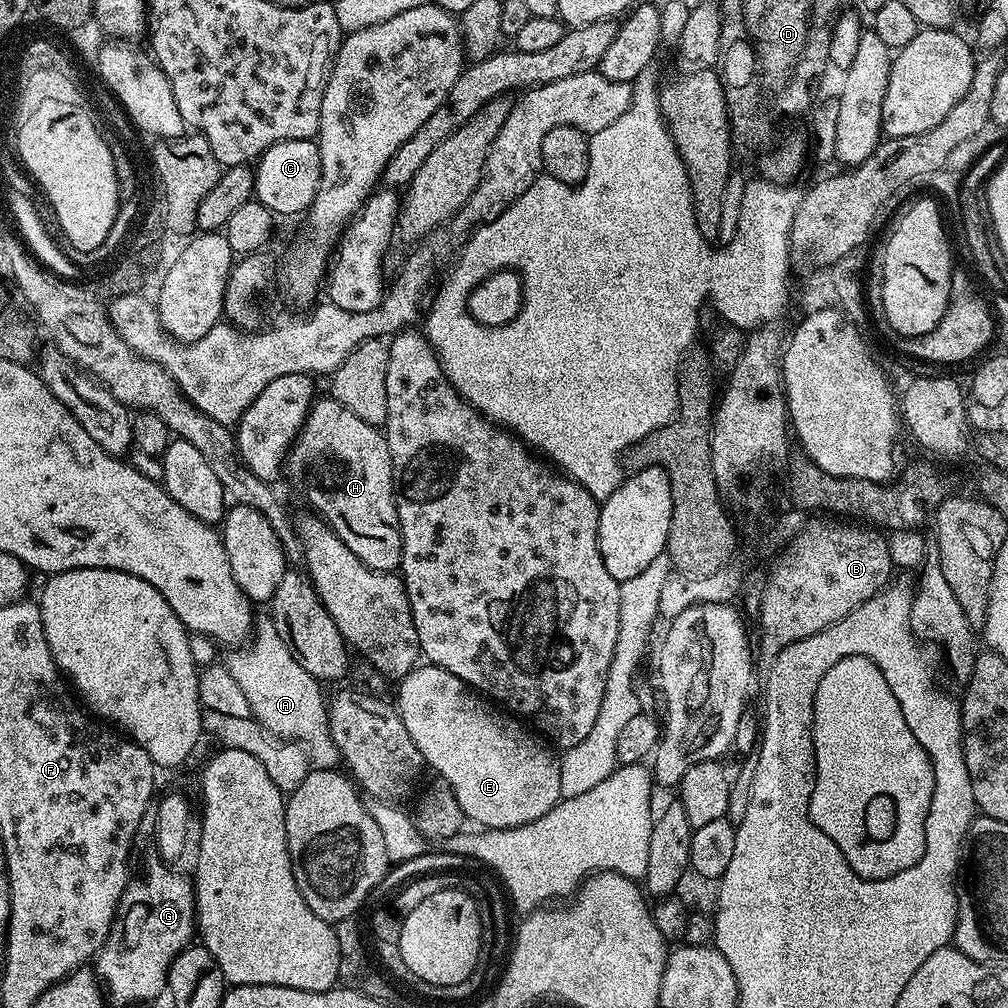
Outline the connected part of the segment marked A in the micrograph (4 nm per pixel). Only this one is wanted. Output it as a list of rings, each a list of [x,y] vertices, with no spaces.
[[[271,617],[255,623],[248,647],[234,650],[226,660],[227,670],[238,683],[254,718],[266,734],[281,741],[299,742],[307,748],[309,761],[315,768],[335,767],[340,752],[329,733],[327,701],[322,698],[321,681],[302,669],[290,654]]]

